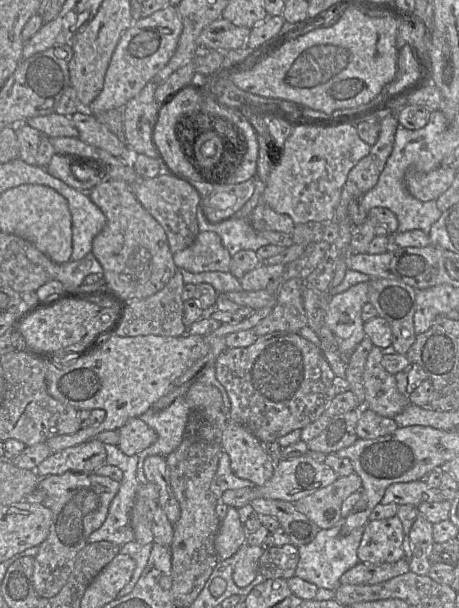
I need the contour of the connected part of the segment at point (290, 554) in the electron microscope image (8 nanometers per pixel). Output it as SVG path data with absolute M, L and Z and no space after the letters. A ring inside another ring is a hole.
M289 543L273 546L263 552L259 559L259 572L265 579L289 579L295 576L299 562L298 547Z

